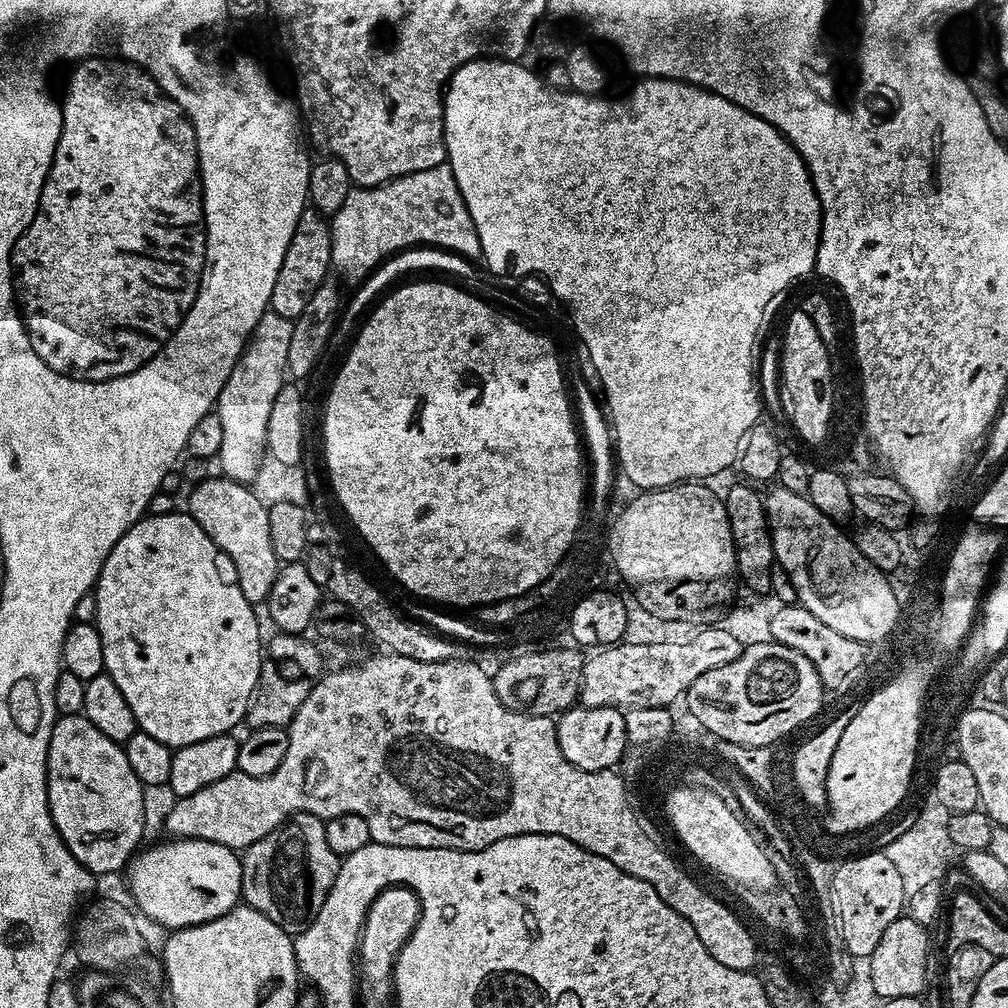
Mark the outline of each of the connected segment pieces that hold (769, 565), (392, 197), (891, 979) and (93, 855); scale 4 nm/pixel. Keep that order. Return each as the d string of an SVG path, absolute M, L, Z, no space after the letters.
M739 482L722 499L726 514L730 518L730 534L734 538L736 551L736 575L739 583L749 588L749 593L764 598L772 591L772 570L777 567L776 551L772 545L772 529L768 527L768 509L764 507L764 496L756 493L751 483Z
M447 163L409 176L400 176L388 184L379 184L377 188L353 187L349 196L342 202L341 208L331 217L330 227L332 268L340 271L346 279L356 280L355 282L363 281L373 269L383 264L389 257L417 246L435 246L465 258L480 256L478 230L474 230L474 222L458 190L458 182L454 182L454 174Z
M902 914L886 926L886 934L882 934L878 946L874 946L872 955L866 960L866 980L872 984L881 1001L910 998L923 993L923 988L928 984L928 933L929 929L909 914Z
M82 714L57 719L50 734L48 751L48 805L58 834L66 842L70 854L74 854L86 870L103 878L120 867L121 871L133 859L144 836L144 792L145 785L140 783L138 774L134 774L130 758L126 758L117 741L106 738L106 734L102 734L102 730Z

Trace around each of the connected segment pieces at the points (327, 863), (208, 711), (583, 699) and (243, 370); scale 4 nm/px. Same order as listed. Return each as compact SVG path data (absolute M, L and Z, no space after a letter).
M298 812L288 817L283 824L279 824L266 838L258 838L242 852L242 882L240 883L240 894L243 903L247 907L258 910L258 914L266 914L274 926L282 926L288 935L295 938L301 932L307 930L310 922L318 918L318 910L326 902L330 890L334 886L334 878L340 869L341 857L330 850L326 843L326 830L324 820L312 812Z
M177 510L165 516L148 514L116 543L114 550L110 550L94 589L96 594L94 623L102 638L104 672L110 678L114 678L114 683L118 685L118 690L122 690L126 702L130 702L130 710L134 710L137 729L150 734L150 738L158 738L158 742L167 744L173 750L190 746L194 742L202 742L202 738L214 738L231 733L232 727L239 720L241 723L247 717L248 706L252 703L252 694L260 680L262 640L260 644L260 624L256 621L257 609L244 597L242 590L235 582L231 579L224 580L216 556L218 557L218 549L215 542L208 537L206 530L202 530L202 526L198 526L198 522L194 522L194 518L189 516L187 511Z
M724 626L704 628L693 640L675 644L664 640L661 644L628 644L621 642L611 648L593 651L585 659L580 679L579 703L586 708L668 708L683 697L688 688L706 670L734 662L746 645L738 642Z
M266 311L262 314L262 318L258 318L258 326L254 326L252 331L252 339L248 341L244 353L241 354L240 360L234 366L234 370L226 378L226 386L222 386L222 394L216 400L215 412L218 418L222 418L222 450L218 457L220 463L219 471L227 476L230 480L237 480L239 484L251 485L252 480L258 474L260 463L266 457L266 421L270 418L270 410L274 407L274 398L278 398L278 390L286 383L286 373L288 363L286 362L286 353L290 350L290 334L294 334L294 321L290 318L282 318L282 314L274 314Z

